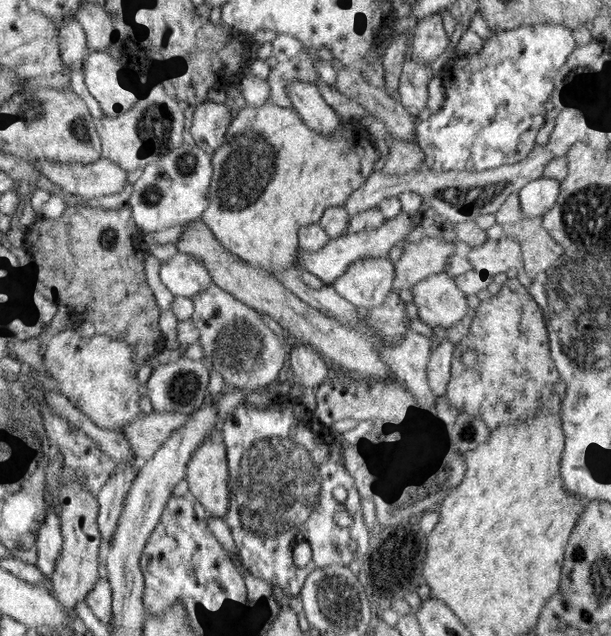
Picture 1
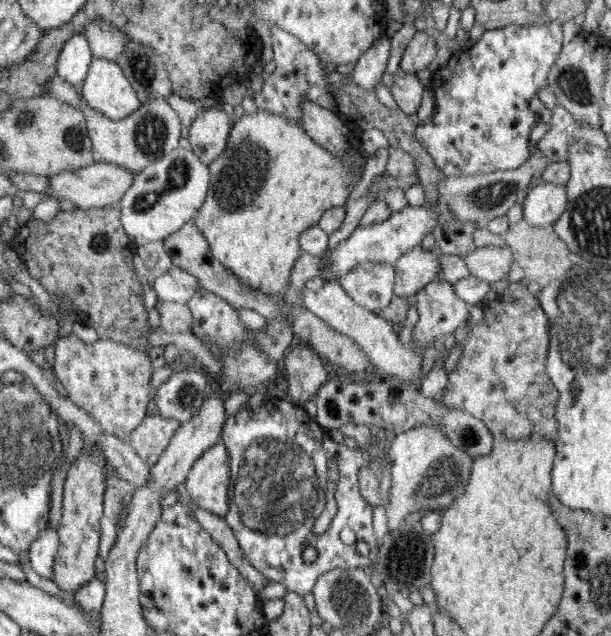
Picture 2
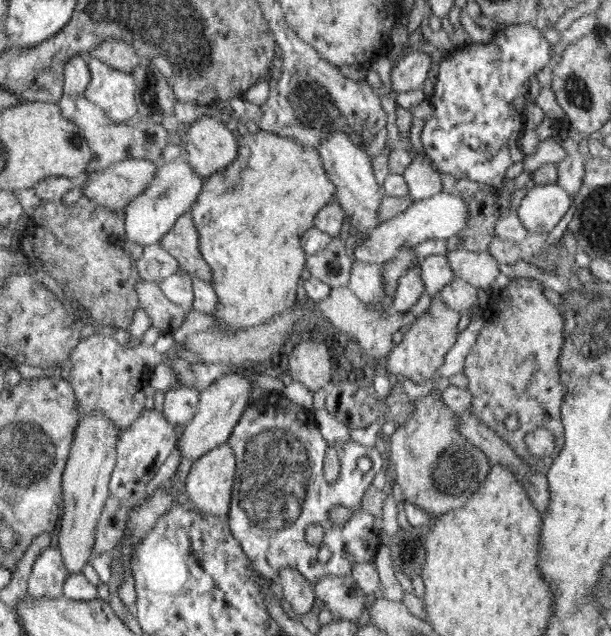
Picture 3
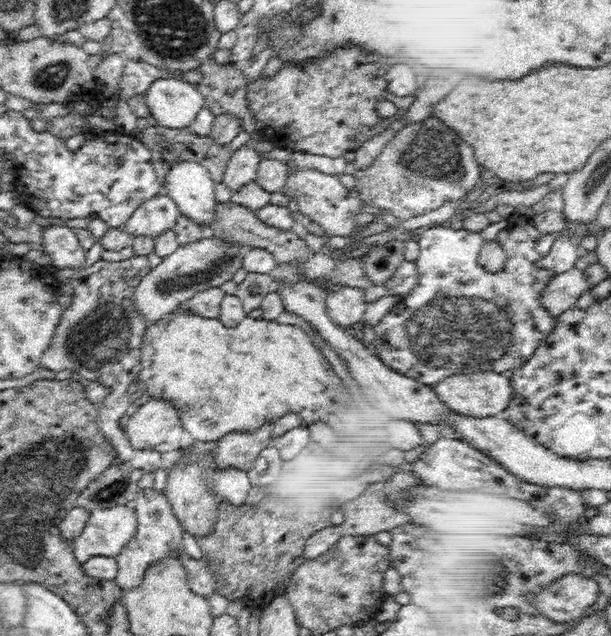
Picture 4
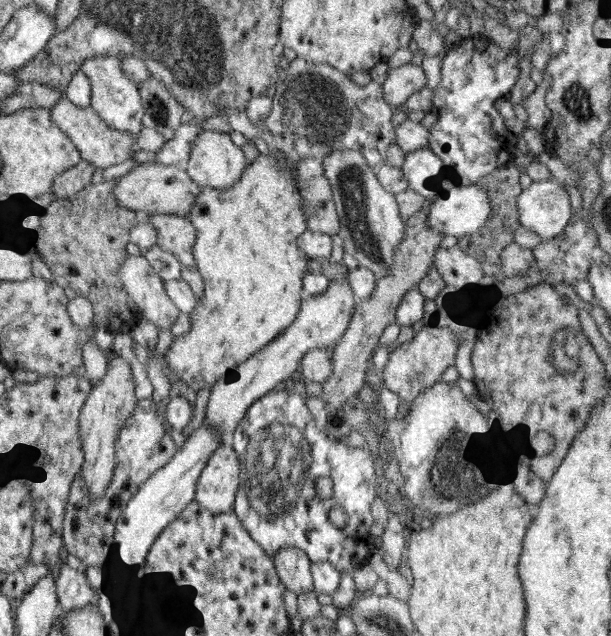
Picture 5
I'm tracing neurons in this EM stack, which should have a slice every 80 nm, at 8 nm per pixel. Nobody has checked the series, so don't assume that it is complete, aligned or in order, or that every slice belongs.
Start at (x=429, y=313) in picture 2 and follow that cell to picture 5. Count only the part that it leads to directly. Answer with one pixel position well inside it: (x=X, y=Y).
(x=417, y=364)

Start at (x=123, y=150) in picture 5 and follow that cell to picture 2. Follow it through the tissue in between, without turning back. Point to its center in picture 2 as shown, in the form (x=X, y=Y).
(x=133, y=143)

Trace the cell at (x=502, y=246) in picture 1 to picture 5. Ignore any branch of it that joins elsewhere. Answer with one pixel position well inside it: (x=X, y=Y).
(x=459, y=271)

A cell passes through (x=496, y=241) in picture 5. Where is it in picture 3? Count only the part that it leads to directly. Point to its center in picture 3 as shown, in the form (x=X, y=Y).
(x=485, y=207)

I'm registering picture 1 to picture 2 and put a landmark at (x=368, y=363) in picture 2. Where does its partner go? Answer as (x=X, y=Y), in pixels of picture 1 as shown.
(x=369, y=361)

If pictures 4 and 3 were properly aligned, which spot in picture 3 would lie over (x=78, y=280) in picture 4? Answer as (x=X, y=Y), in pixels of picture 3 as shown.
(x=372, y=89)

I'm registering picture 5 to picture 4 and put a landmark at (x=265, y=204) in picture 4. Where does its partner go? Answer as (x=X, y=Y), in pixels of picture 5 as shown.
(x=424, y=290)

